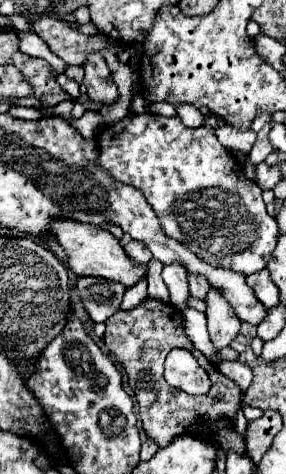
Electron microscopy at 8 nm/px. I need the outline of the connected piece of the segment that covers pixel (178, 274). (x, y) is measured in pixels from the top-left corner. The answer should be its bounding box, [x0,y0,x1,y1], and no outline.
[161,264,189,310]

